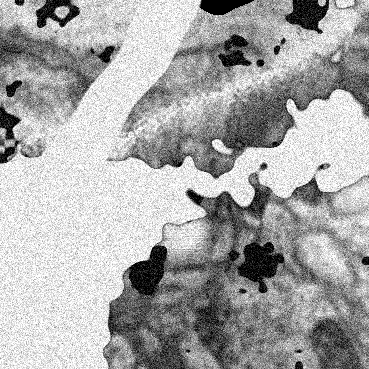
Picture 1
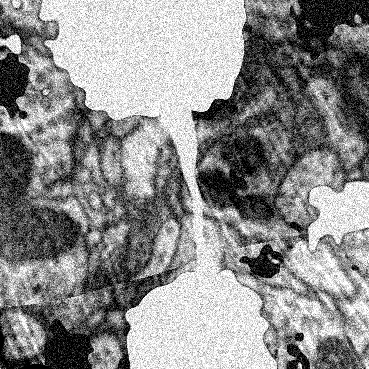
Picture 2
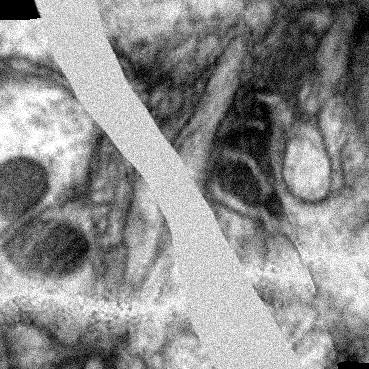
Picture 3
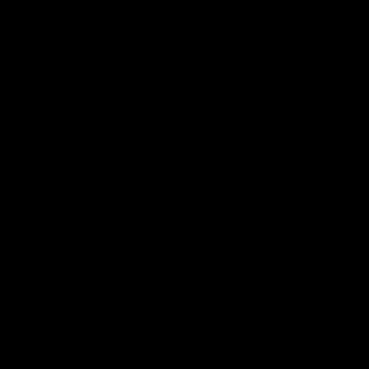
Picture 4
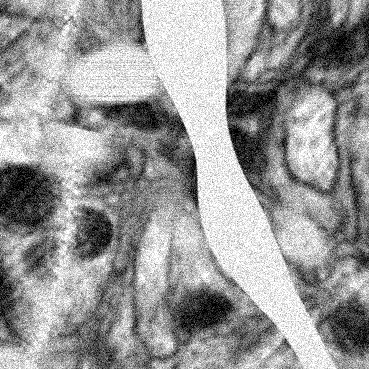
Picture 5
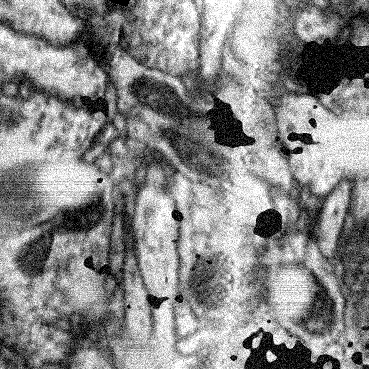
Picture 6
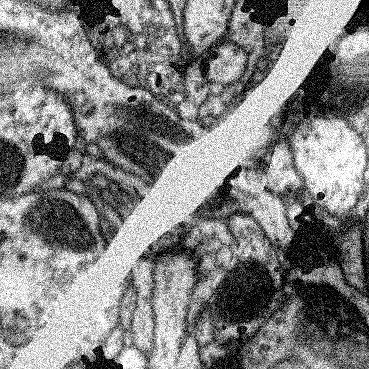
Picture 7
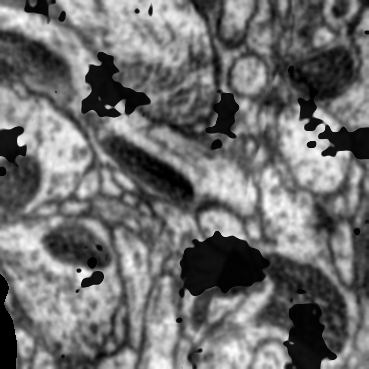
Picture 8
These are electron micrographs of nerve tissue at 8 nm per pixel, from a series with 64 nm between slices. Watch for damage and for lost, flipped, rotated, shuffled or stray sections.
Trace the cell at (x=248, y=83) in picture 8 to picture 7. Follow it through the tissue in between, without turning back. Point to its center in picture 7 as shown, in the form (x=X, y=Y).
(x=225, y=63)

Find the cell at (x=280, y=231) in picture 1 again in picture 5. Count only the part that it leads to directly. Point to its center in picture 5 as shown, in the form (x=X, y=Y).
(x=207, y=305)

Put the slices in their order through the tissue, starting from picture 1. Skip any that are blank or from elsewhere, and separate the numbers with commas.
1, 2, 3, 5, 6, 7, 8

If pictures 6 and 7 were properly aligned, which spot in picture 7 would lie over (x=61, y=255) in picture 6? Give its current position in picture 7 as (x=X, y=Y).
(x=42, y=272)

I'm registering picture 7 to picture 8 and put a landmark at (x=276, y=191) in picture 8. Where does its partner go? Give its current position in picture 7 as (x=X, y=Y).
(x=294, y=206)

